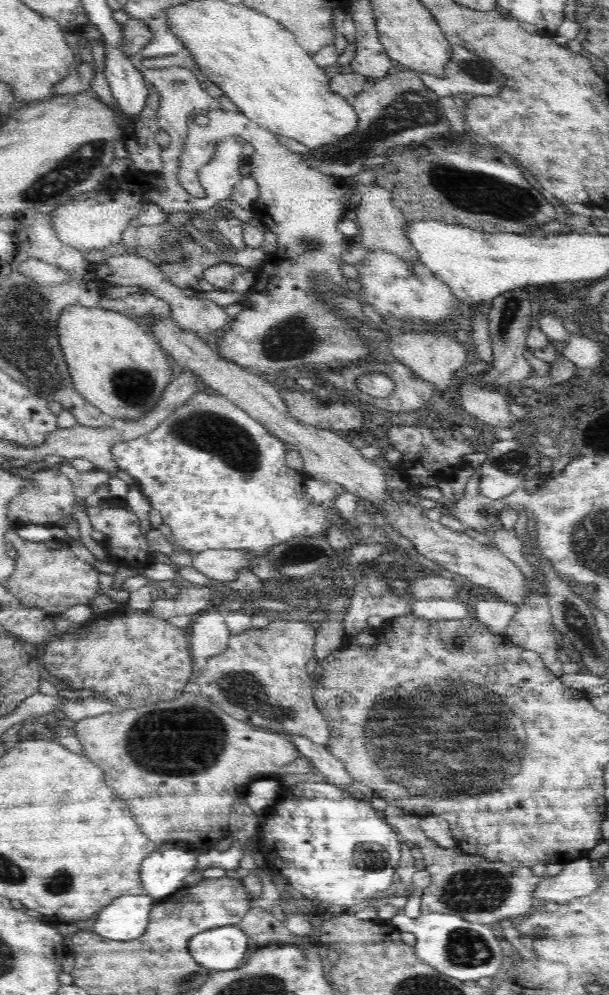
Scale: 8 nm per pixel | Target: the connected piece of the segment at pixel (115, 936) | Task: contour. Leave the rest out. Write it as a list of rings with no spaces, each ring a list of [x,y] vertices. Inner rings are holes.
[[[147,894],[114,898],[98,913],[94,932],[109,941],[134,941],[146,932],[152,906],[157,900]]]

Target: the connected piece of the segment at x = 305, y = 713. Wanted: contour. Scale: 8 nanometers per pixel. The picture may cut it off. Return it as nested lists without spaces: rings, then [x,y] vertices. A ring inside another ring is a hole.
[[[270,618],[270,624],[263,629],[248,628],[243,633],[232,634],[226,648],[217,655],[207,658],[206,667],[200,672],[197,684],[204,696],[212,698],[214,704],[232,718],[275,732],[287,732],[287,736],[297,734],[312,742],[325,745],[331,730],[315,703],[312,679],[306,671],[308,662],[314,658],[316,646],[316,626],[310,622],[286,622]]]

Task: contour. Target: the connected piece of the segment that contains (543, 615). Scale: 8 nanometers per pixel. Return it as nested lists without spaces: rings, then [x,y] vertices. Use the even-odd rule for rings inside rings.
[[[528,591],[524,600],[517,604],[513,619],[504,635],[513,644],[537,652],[552,674],[562,676],[563,664],[558,659],[559,650],[553,637],[555,628],[549,597],[538,591]]]

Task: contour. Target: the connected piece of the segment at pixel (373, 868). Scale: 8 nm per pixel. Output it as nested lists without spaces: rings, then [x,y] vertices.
[[[300,782],[283,788],[277,801],[278,804],[274,803],[260,819],[263,826],[258,834],[259,851],[268,870],[286,878],[288,885],[301,892],[307,903],[336,904],[352,911],[363,906],[362,902],[368,898],[374,899],[393,889],[392,880],[402,858],[402,841],[386,823],[382,812],[372,808],[368,798],[362,802],[352,798],[344,789],[326,782]]]

